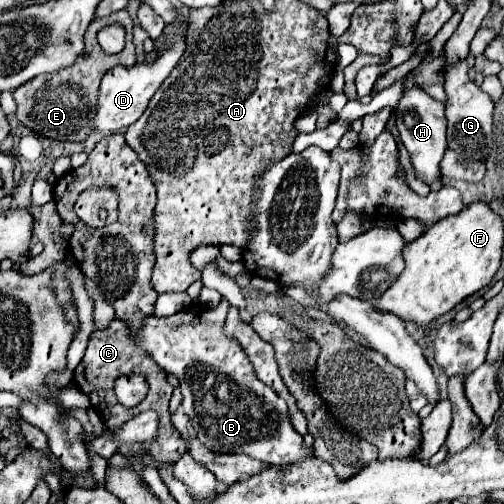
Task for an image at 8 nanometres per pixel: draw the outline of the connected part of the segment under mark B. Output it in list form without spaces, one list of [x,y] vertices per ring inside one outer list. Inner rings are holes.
[[[222,298],[216,309],[208,309],[204,305],[188,307],[172,317],[152,317],[148,315],[142,319],[142,327],[134,331],[128,327],[128,335],[134,341],[136,347],[144,349],[162,371],[168,375],[174,375],[180,381],[182,389],[182,407],[186,415],[192,419],[194,431],[198,439],[210,447],[216,453],[244,453],[252,459],[264,461],[268,465],[288,465],[294,461],[300,461],[304,457],[312,455],[312,449],[304,447],[302,435],[298,435],[288,419],[288,407],[286,401],[280,399],[272,387],[264,385],[256,379],[256,373],[252,369],[252,363],[244,355],[238,341],[224,335],[222,325],[226,321],[230,303]]]

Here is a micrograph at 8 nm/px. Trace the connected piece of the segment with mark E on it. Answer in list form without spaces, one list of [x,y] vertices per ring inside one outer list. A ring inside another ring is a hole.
[[[116,11],[106,19],[94,19],[84,35],[84,43],[86,51],[82,57],[78,57],[78,61],[72,67],[50,75],[38,75],[30,83],[24,83],[14,91],[14,99],[18,103],[16,117],[40,137],[50,137],[56,141],[84,141],[94,131],[98,87],[104,73],[116,65],[134,65],[136,61],[136,49],[132,43],[132,19],[126,11]],[[110,23],[120,23],[126,29],[126,47],[118,55],[106,55],[96,41],[96,33]]]

